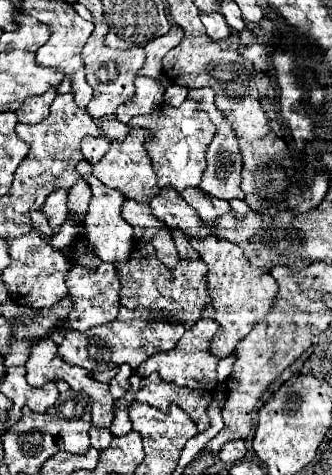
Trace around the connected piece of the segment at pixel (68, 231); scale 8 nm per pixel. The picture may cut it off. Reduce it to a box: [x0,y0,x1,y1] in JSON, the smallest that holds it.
[53,217,81,249]

